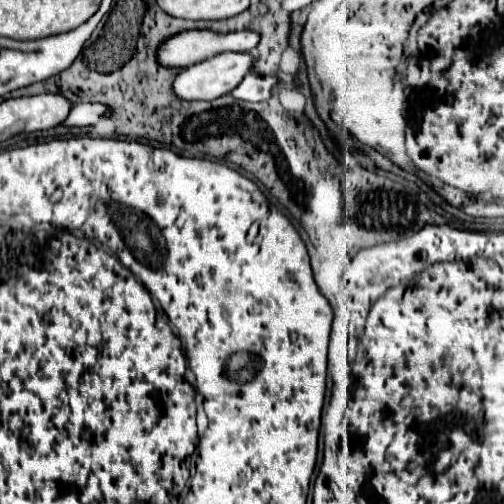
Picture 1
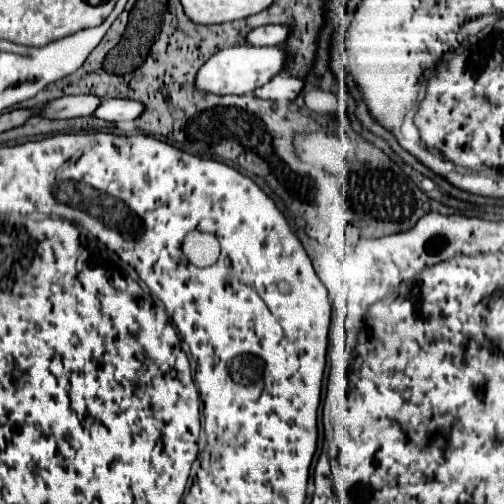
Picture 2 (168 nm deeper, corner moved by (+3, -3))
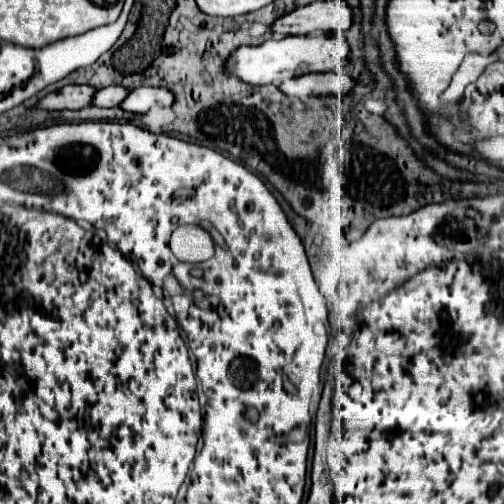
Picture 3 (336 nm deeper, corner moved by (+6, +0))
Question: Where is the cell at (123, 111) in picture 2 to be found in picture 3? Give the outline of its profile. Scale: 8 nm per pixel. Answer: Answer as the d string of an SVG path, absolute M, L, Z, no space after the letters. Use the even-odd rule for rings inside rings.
M139 87L139 89L133 89L125 101L121 101L121 109L129 111L129 113L135 113L135 115L143 115L155 105L169 107L171 101L173 101L171 97L173 95L171 95L171 91L167 93L167 89Z

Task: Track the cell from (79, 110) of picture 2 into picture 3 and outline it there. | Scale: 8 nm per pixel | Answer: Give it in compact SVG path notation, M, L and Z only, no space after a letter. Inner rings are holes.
M119 85L103 87L93 95L91 105L95 105L95 107L117 107L125 99L125 95L127 95L125 87L119 87Z

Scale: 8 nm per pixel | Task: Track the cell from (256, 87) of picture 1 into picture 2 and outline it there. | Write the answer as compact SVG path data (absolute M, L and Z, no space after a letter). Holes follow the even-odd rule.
M282 74L282 76L276 76L274 80L270 80L268 84L264 84L262 88L258 88L254 94L264 98L264 100L290 102L302 92L302 88L304 88L304 82L300 78Z

